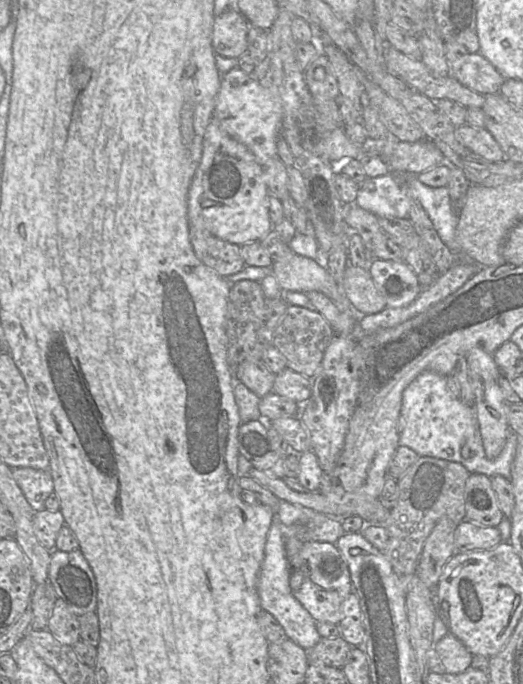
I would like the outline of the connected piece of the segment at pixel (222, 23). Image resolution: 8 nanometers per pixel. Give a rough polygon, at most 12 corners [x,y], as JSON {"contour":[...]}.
{"contour":[[228,7],[215,16],[212,47],[238,59],[250,22]]}

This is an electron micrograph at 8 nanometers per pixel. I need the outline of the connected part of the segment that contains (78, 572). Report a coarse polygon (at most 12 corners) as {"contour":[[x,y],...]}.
{"contour":[[79,549],[51,551],[48,581],[70,613],[96,610]]}

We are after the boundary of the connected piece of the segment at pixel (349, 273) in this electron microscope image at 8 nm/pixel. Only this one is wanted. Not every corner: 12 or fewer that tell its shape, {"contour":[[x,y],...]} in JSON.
{"contour":[[348,265],[343,289],[358,311],[387,308],[368,268]]}

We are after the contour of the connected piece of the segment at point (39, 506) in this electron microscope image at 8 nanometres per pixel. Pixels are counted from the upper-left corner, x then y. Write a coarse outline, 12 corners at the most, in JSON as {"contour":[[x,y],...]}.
{"contour":[[10,467],[34,512],[54,492],[49,469]]}

